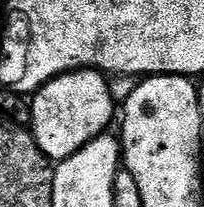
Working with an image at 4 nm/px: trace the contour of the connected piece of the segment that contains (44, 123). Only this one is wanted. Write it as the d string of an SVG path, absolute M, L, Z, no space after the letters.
M79 68L77 72L66 72L55 80L49 80L43 88L33 93L29 101L30 122L29 127L34 133L34 141L38 143L39 150L52 162L66 160L76 154L88 142L103 135L110 123L115 123L116 108L114 112L114 96L110 93L111 81L103 73L92 68Z

